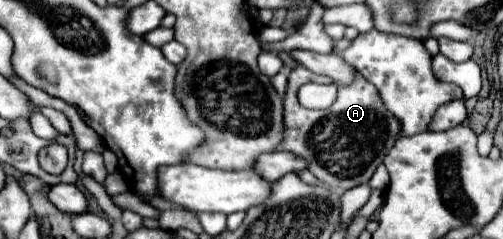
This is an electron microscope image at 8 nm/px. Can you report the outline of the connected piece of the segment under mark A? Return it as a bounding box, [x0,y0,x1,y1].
[282,65,400,191]

